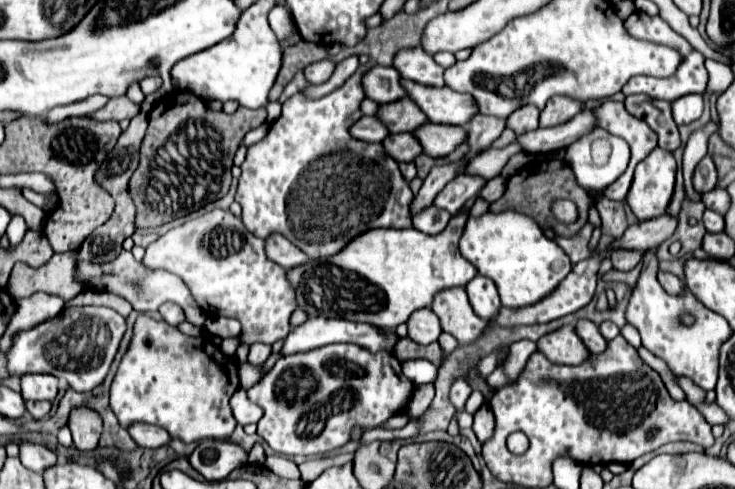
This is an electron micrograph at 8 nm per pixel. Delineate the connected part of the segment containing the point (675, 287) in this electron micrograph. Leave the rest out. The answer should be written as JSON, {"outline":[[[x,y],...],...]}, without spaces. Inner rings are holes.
{"outline":[[[659,270],[659,272],[657,272],[657,280],[659,280],[659,284],[661,284],[669,294],[681,294],[681,292],[683,292],[683,282],[681,282],[675,274],[669,274],[669,272]]]}

